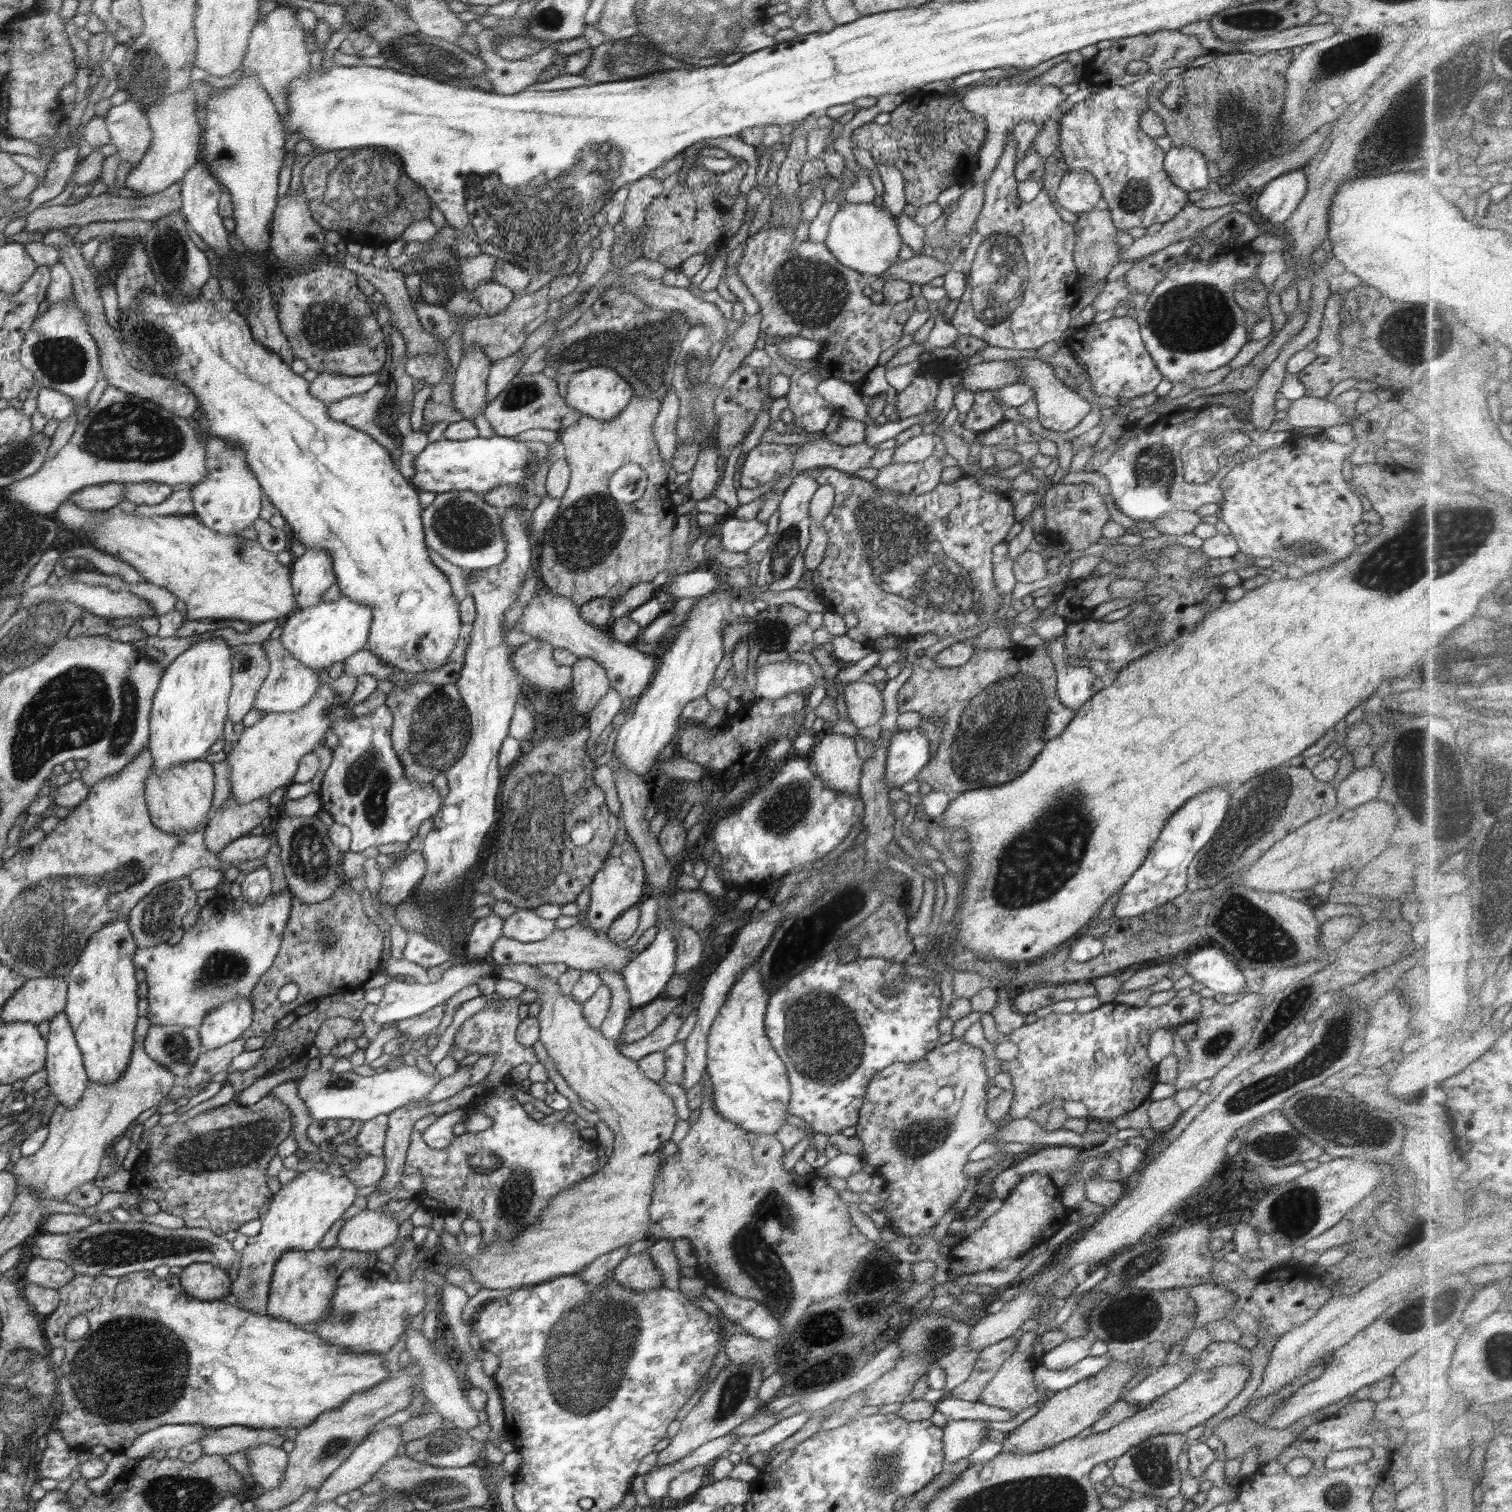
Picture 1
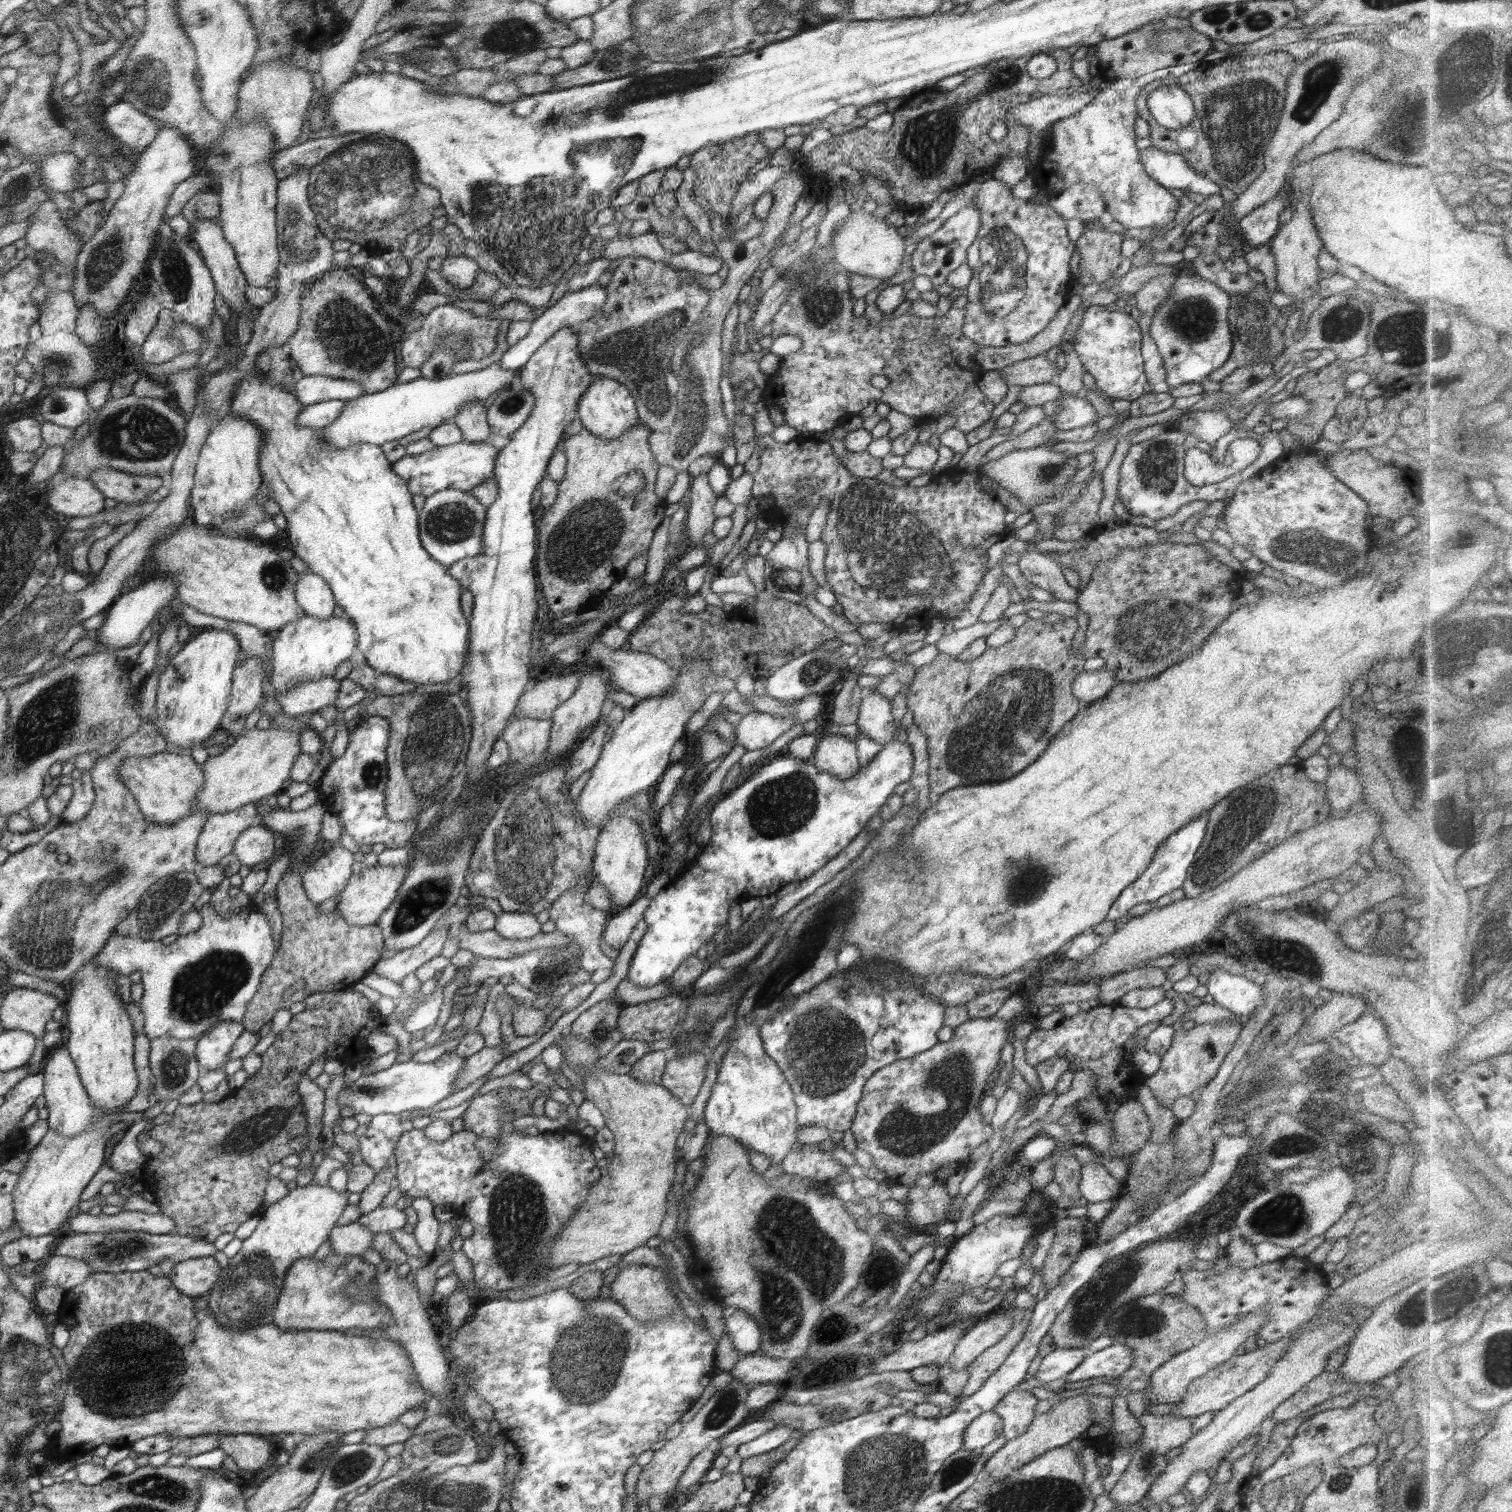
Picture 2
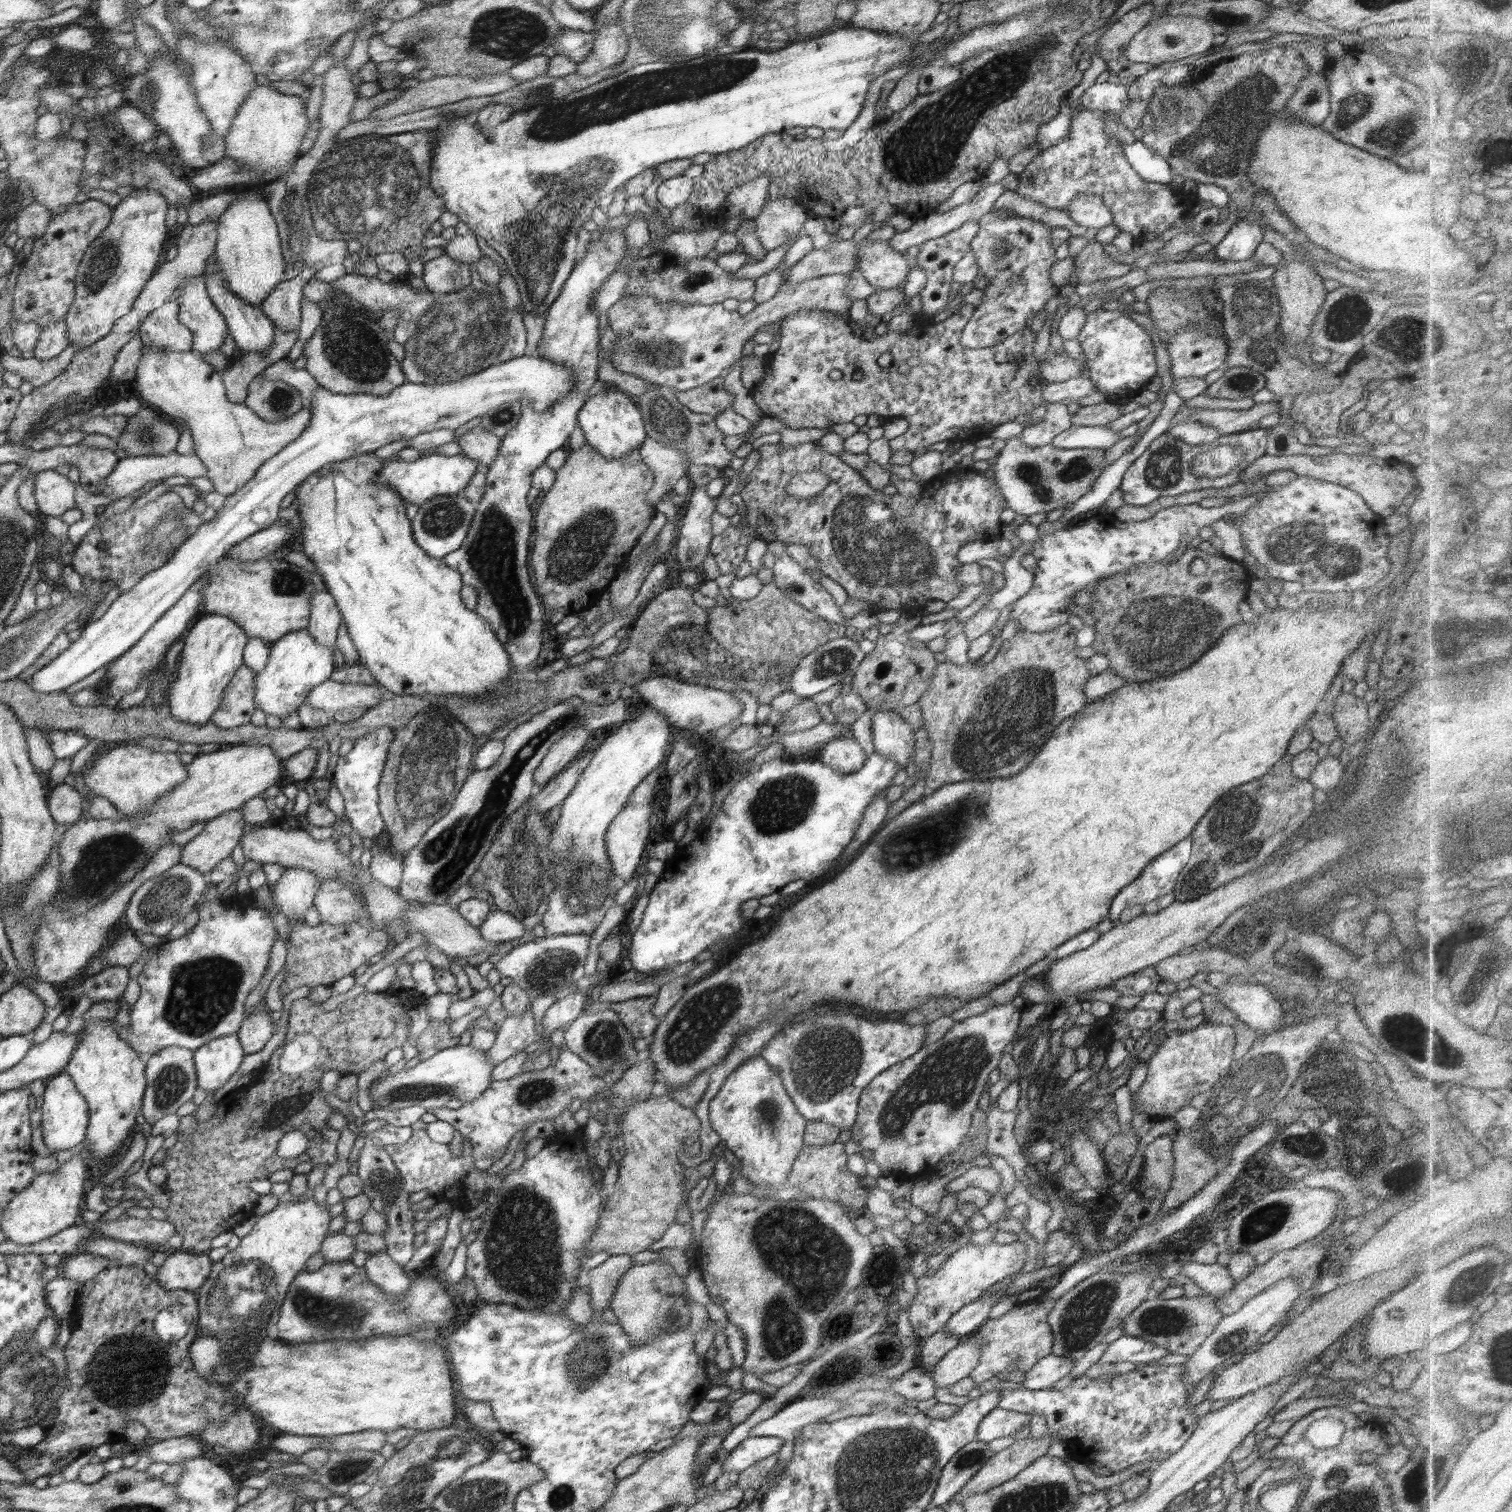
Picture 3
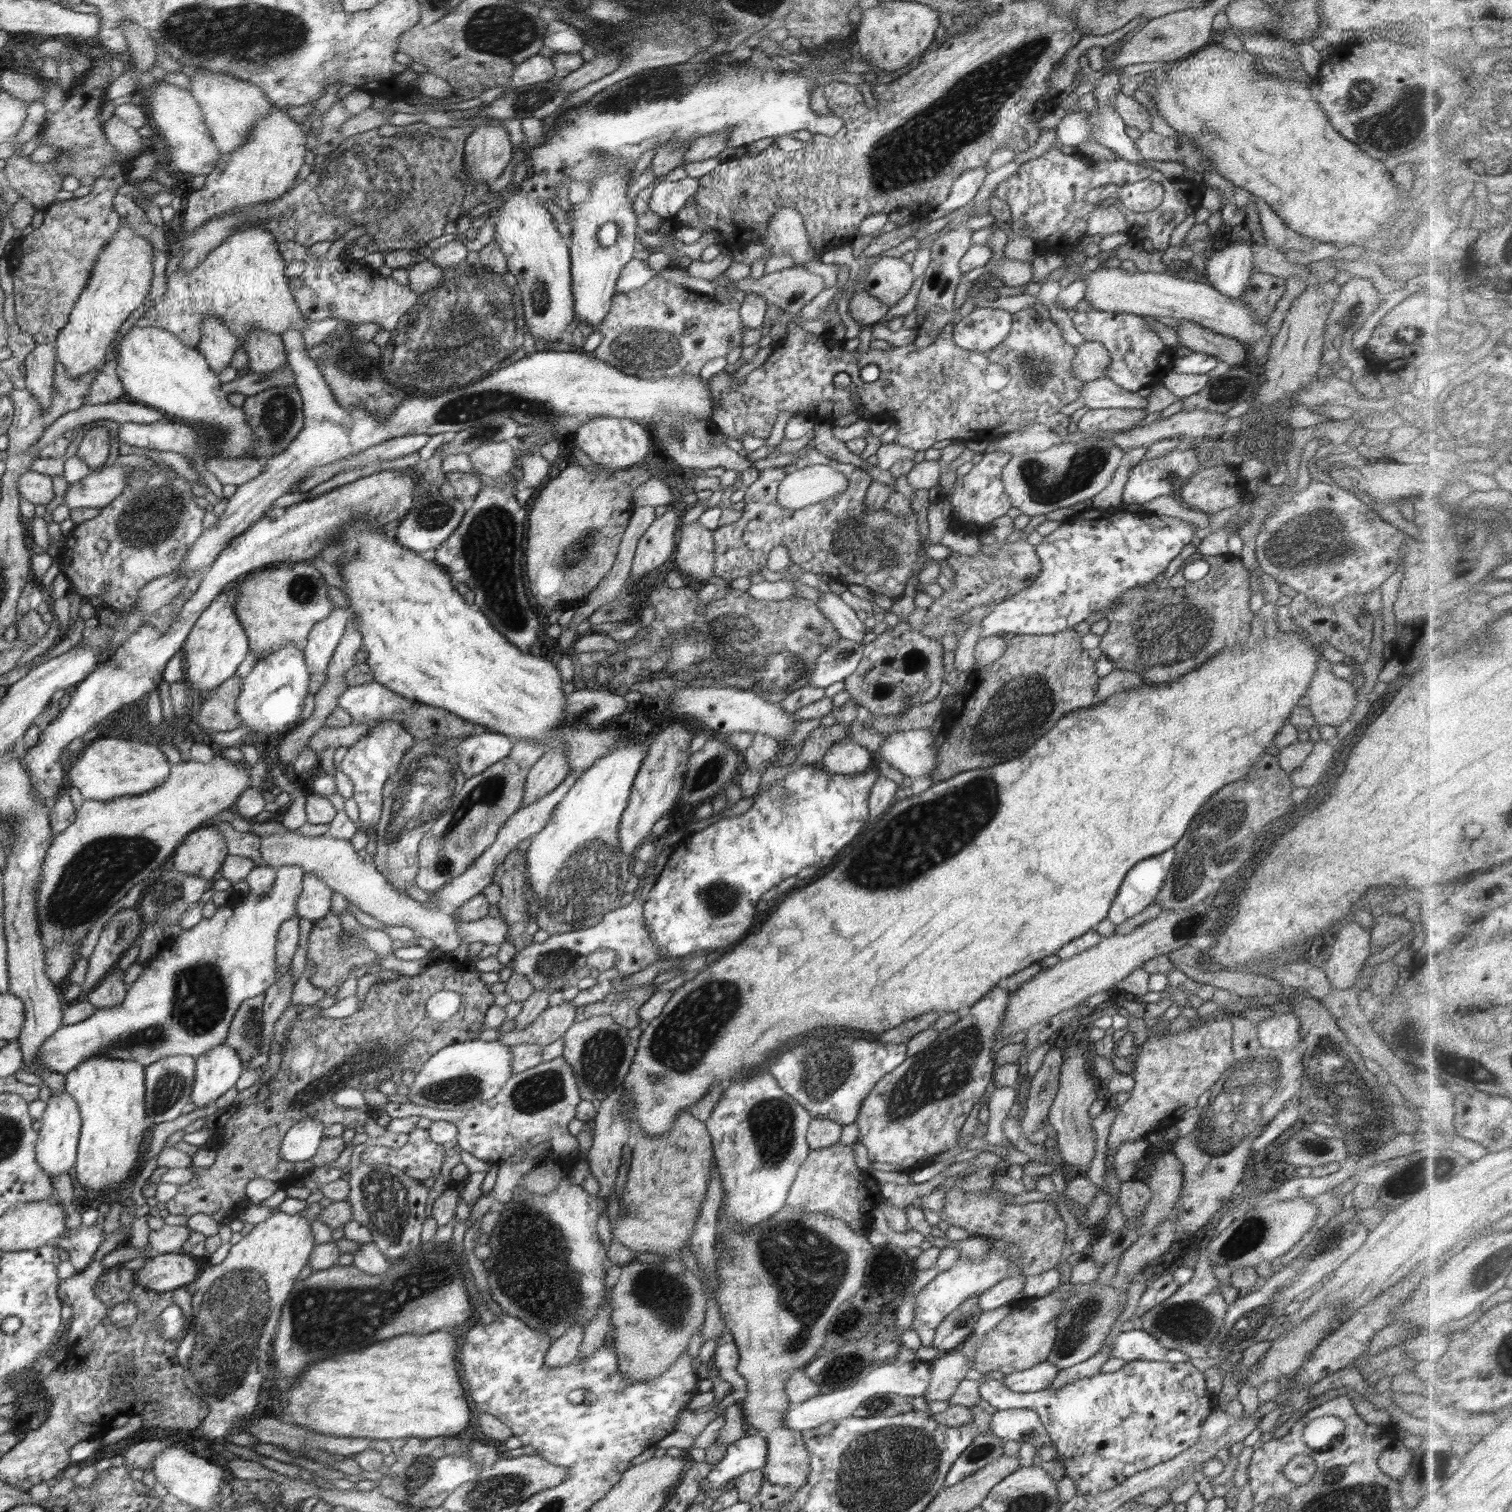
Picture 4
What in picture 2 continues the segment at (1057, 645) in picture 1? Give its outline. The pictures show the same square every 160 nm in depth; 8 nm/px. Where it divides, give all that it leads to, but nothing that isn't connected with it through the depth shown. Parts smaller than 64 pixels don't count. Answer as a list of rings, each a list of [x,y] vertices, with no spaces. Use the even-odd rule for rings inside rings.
[[[1104,668],[1099,671],[1082,671],[1072,683],[1072,694],[1084,705],[1104,698],[1117,683],[1114,673]]]

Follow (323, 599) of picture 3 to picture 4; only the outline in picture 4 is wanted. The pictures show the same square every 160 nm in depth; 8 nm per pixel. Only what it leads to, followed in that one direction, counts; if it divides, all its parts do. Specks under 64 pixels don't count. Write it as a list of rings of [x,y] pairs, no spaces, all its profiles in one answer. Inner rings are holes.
[[[335,605],[334,610],[326,620],[321,620],[310,631],[308,643],[303,648],[305,660],[308,661],[310,671],[313,674],[327,672],[329,663],[332,662],[334,648],[340,643],[340,638],[344,638],[347,626],[352,622],[355,614],[352,610],[340,610]]]

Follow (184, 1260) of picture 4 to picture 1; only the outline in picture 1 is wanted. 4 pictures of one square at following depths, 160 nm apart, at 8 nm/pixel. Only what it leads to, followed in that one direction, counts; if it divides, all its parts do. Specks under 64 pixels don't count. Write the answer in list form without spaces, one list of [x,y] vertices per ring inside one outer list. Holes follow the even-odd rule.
[[[192,1263],[178,1274],[181,1285],[190,1296],[200,1300],[224,1300],[230,1286],[228,1270],[212,1263]]]

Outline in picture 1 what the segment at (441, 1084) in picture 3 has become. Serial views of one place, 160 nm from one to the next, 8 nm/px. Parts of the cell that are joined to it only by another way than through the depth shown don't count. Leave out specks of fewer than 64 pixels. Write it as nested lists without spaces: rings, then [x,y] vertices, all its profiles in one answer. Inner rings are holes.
[[[406,1065],[396,1068],[396,1070],[382,1069],[372,1076],[357,1075],[352,1071],[335,1074],[332,1073],[332,1070],[320,1068],[318,1071],[306,1073],[304,1078],[297,1082],[297,1089],[300,1098],[304,1100],[308,1112],[310,1112],[310,1116],[314,1120],[345,1118],[368,1122],[369,1120],[376,1119],[377,1116],[389,1115],[391,1112],[397,1111],[398,1108],[405,1107],[407,1104],[417,1103],[419,1100],[423,1101],[440,1080],[441,1077],[438,1072],[434,1071],[433,1075],[428,1075],[416,1067],[413,1068]]]

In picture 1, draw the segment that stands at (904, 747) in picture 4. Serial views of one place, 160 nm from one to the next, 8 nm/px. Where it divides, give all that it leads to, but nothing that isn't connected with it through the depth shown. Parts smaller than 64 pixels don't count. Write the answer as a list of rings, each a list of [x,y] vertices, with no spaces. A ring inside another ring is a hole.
[[[868,679],[844,685],[844,702],[848,717],[857,728],[879,723],[885,712],[881,691]]]

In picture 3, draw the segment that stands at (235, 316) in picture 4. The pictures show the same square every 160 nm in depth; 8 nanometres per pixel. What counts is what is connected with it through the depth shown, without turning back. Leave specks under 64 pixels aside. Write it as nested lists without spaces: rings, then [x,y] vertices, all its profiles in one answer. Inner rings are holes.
[[[257,185],[235,198],[224,214],[217,218],[215,264],[229,291],[248,304],[260,307],[262,301],[289,275],[289,267],[282,254],[282,244],[276,219],[269,204],[255,194]],[[176,289],[170,301],[164,303],[160,308],[153,310],[145,319],[144,322],[139,326],[139,335],[141,339],[144,341],[146,347],[156,347],[162,349],[163,351],[176,351],[176,352],[188,352],[193,350],[193,331],[180,319],[180,300],[178,300],[179,296],[181,296],[181,290]]]

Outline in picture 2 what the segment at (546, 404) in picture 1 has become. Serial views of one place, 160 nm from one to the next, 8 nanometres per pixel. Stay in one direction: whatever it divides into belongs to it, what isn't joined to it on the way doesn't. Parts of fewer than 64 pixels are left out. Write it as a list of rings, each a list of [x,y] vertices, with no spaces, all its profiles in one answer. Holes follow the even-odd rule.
[[[519,379],[514,380],[496,395],[496,399],[489,407],[487,414],[492,433],[511,437],[524,426],[535,404],[536,396],[524,387]]]

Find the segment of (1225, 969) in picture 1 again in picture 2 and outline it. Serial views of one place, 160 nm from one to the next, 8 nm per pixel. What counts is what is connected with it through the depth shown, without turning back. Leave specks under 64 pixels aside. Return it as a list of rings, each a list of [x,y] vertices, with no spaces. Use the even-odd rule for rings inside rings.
[[[1221,969],[1208,971],[1207,994],[1216,1005],[1227,1008],[1238,1017],[1248,1018],[1265,1002],[1262,985],[1245,976],[1234,976]]]

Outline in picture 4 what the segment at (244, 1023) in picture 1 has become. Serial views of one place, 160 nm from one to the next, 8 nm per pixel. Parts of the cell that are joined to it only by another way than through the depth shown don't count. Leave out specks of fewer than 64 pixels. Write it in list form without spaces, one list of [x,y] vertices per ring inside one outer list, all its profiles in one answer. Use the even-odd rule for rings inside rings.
[[[226,1044],[215,1047],[213,1051],[196,1059],[196,1082],[193,1083],[191,1100],[196,1107],[214,1105],[217,1098],[228,1092],[230,1088],[237,1086],[237,1080],[243,1074],[244,1062],[238,1050],[226,1046]]]

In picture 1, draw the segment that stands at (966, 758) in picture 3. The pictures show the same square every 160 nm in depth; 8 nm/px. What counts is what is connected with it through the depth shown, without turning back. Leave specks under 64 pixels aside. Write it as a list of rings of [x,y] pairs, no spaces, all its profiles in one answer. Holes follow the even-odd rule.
[[[1046,639],[1044,640],[1043,646],[1035,647],[1033,650],[1019,645],[1005,649],[976,649],[974,654],[970,657],[970,660],[959,667],[941,667],[935,661],[935,658],[930,658],[926,655],[922,655],[914,660],[912,675],[898,691],[898,712],[916,712],[924,716],[924,718],[936,717],[936,721],[938,721],[938,717],[940,717],[940,721],[944,721],[943,731],[940,737],[941,743],[932,758],[926,763],[926,766],[919,772],[919,776],[916,778],[918,782],[919,780],[926,781],[934,791],[946,792],[953,795],[977,788],[1003,785],[1005,782],[1012,780],[1013,775],[1020,775],[1026,772],[1026,769],[1030,768],[1031,762],[1034,760],[1035,756],[1038,756],[1040,750],[1045,748],[1045,744],[1048,740],[1061,736],[1064,729],[1068,726],[1068,723],[1074,718],[1075,712],[1066,705],[1063,705],[1057,695],[1056,670],[1054,669],[1054,662],[1052,662],[1050,653],[1047,651],[1047,647],[1051,641],[1050,639]]]

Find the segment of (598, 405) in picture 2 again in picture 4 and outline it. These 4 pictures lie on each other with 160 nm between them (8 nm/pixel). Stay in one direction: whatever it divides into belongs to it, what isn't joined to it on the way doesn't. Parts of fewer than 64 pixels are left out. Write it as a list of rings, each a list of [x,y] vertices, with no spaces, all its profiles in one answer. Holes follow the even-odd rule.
[[[593,418],[574,433],[575,446],[590,457],[594,465],[606,469],[626,469],[644,464],[645,456],[656,450],[657,446],[647,428],[629,418]]]

